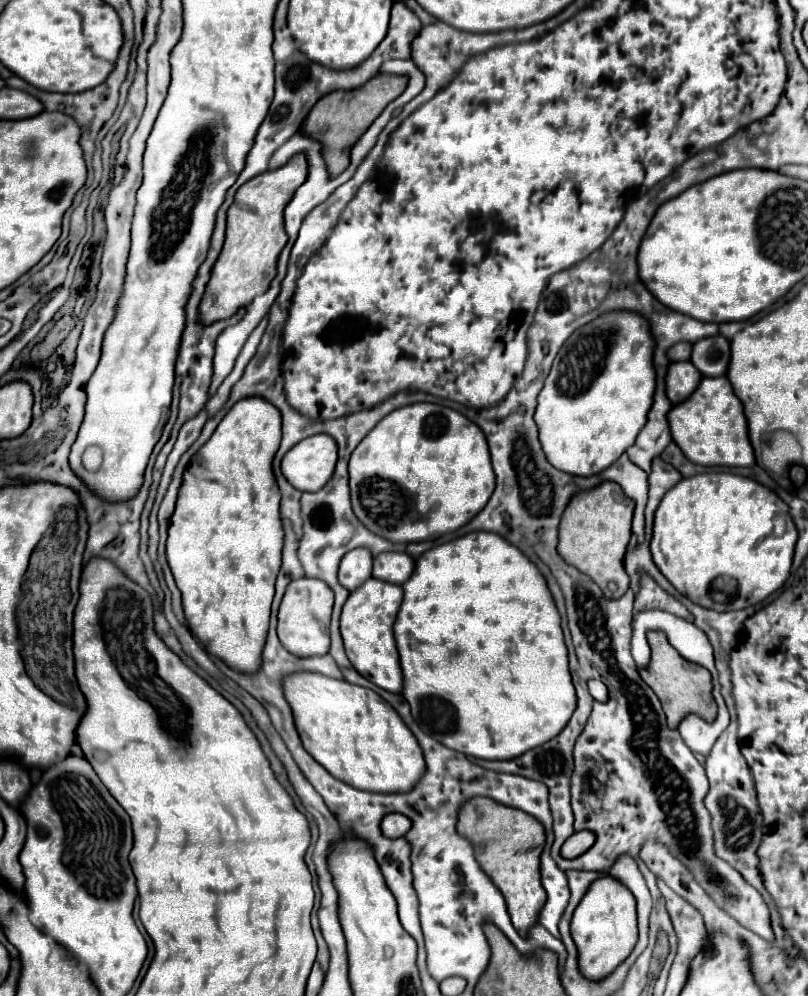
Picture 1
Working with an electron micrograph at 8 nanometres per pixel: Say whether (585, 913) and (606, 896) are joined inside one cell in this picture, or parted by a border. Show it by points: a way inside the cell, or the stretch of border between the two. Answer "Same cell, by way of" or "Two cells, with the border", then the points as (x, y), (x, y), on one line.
Same cell, by way of (594, 902)

